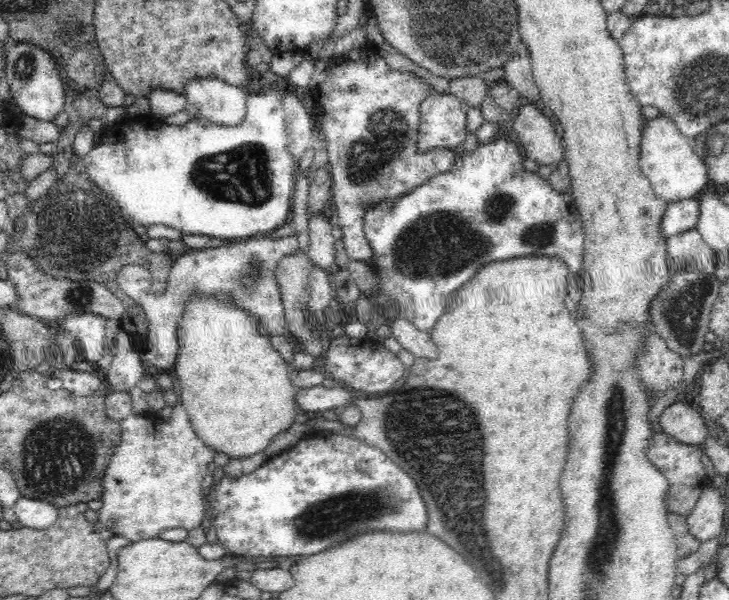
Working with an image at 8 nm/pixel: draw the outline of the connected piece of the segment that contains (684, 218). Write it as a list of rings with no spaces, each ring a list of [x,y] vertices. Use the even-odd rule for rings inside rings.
[[[699,195],[679,202],[670,202],[662,220],[662,234],[668,240],[672,236],[693,230],[697,228],[699,216]]]

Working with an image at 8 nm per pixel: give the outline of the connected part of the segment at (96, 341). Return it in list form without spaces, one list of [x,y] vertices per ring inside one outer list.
[[[72,312],[64,316],[62,329],[74,336],[88,362],[99,361],[109,347],[105,336],[106,321],[106,318],[91,312]]]

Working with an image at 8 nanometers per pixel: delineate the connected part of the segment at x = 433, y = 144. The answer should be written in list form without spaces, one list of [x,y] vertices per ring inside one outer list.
[[[432,91],[419,106],[419,151],[443,148],[457,154],[469,133],[467,110],[465,102],[451,93]]]

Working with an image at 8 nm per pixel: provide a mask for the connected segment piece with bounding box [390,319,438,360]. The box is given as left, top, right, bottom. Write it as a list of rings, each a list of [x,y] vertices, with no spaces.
[[[395,319],[392,324],[391,333],[400,343],[402,349],[412,353],[415,358],[428,358],[436,356],[438,348],[432,341],[430,332],[418,330],[411,322],[406,319]]]

